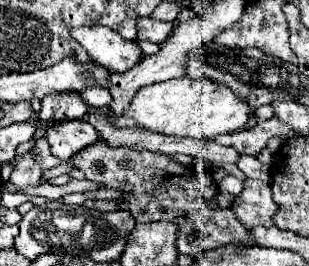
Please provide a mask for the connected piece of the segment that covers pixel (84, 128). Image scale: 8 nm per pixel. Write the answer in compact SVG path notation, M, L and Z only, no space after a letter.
M64 119L48 127L46 139L50 143L50 149L56 157L68 159L86 145L94 143L98 139L96 129L88 121L80 119Z

